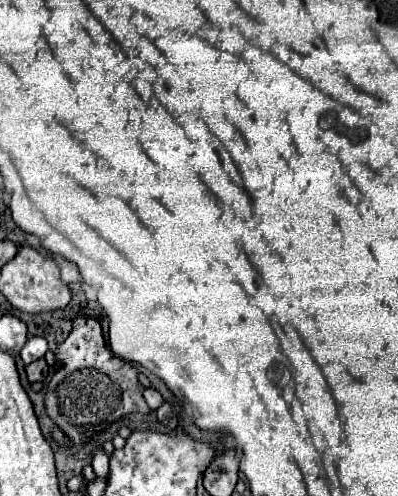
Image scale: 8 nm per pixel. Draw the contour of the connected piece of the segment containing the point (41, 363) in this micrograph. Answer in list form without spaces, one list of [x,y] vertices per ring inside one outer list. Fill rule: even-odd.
[[[39,359],[31,365],[27,365],[27,379],[29,383],[35,383],[35,381],[43,381],[47,377],[47,363],[45,359]]]

